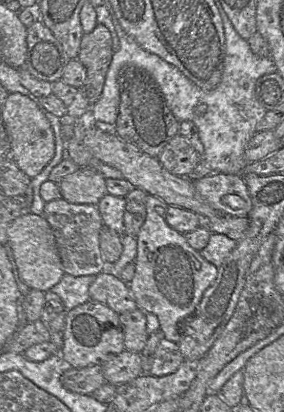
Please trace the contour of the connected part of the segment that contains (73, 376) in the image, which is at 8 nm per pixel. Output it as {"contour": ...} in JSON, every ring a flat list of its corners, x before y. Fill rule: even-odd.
{"contour":[[101,364,83,368,67,367,60,379,67,390,79,394,91,394,106,382]]}

